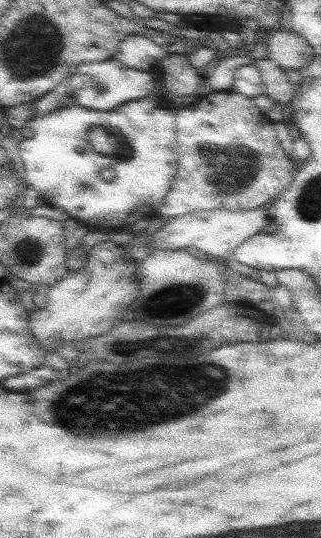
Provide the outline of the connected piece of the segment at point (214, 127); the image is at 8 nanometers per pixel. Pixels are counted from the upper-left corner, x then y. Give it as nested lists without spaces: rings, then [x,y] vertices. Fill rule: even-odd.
[[[239,91],[208,94],[185,109],[177,109],[175,117],[178,170],[157,219],[217,209],[239,212],[263,208],[290,187],[299,170],[281,147],[271,118],[263,114],[255,99]]]

